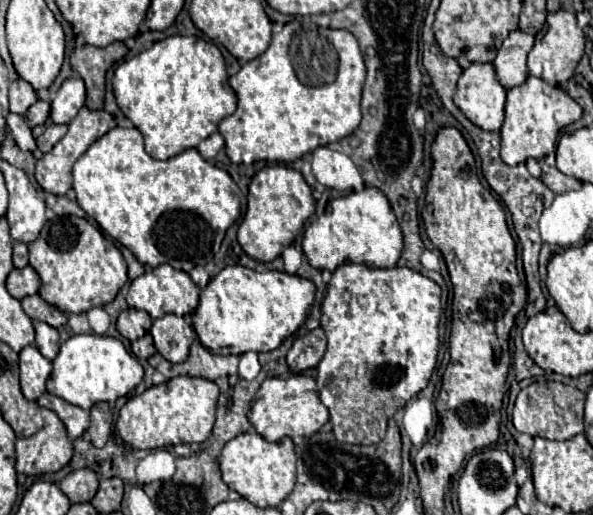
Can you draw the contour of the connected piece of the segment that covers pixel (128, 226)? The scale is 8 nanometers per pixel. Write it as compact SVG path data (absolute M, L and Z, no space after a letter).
M115 127L115 129L111 129L109 133L105 133L103 137L99 137L99 139L75 161L75 165L73 165L73 189L75 189L75 193L77 193L77 203L79 203L79 207L81 207L89 217L93 217L93 219L99 223L99 227L101 227L107 235L111 235L113 239L117 239L119 243L123 243L143 265L151 265L151 267L157 267L157 265L167 263L167 265L171 265L171 267L175 267L175 269L191 271L195 265L207 265L207 263L213 259L213 255L219 251L219 245L221 245L221 241L223 241L223 237L225 237L225 231L241 217L239 189L237 189L237 183L231 179L231 175L229 175L225 169L219 169L219 167L207 163L207 161L199 155L197 149L187 149L187 151L183 151L183 153L179 153L179 155L167 159L167 161L157 161L157 159L153 159L153 157L149 157L149 155L145 153L145 149L143 149L143 135L141 135L141 131L139 131L137 127Z

